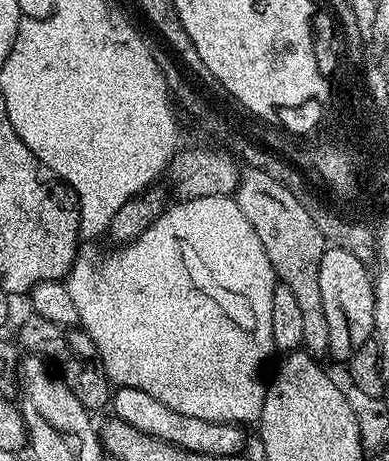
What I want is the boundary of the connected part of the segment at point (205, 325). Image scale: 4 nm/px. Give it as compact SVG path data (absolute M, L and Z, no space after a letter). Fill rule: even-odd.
M214 195L213 197L197 197L175 201L166 211L131 242L122 244L112 255L102 259L95 245L80 250L75 256L71 271L65 276L69 289L69 297L73 297L73 305L77 305L79 314L78 326L90 337L95 346L95 354L108 380L115 387L132 387L145 389L157 401L169 405L169 409L177 409L177 413L186 413L189 417L201 417L201 421L217 421L218 423L254 424L263 408L265 394L264 380L259 380L259 370L263 362L275 351L273 341L273 289L277 286L275 271L271 268L269 257L265 257L265 249L261 249L261 241L257 241L257 233L253 233L253 225L245 221L245 213L235 204L230 195Z

